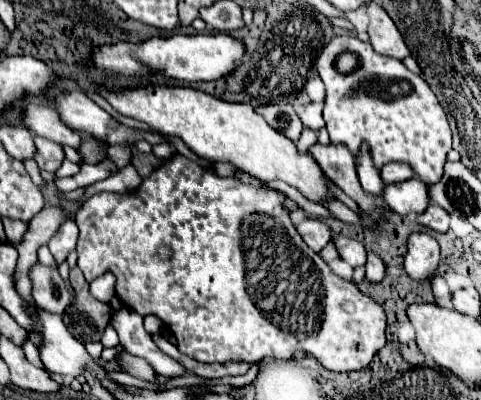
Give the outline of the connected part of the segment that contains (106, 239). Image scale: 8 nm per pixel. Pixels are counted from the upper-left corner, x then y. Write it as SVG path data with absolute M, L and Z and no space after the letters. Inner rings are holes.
M174 157L162 167L154 169L148 177L142 179L140 187L130 193L96 193L90 199L84 201L82 209L76 213L74 221L80 227L80 239L77 241L78 267L84 273L86 281L94 281L96 277L104 275L106 271L114 273L116 277L116 295L126 307L132 307L142 317L156 315L178 339L178 351L200 361L200 363L256 363L266 357L274 359L292 359L298 351L314 355L326 369L330 371L358 371L364 369L372 357L378 353L378 349L384 347L386 337L386 313L384 309L368 295L364 295L352 281L346 281L338 277L318 253L314 253L298 235L290 211L284 211L284 193L280 191L264 191L262 187L248 187L248 183L238 183L234 179L222 179L214 173L204 171L198 163L186 159L186 157ZM170 245L174 251L172 257L172 269L174 273L168 273L168 261L162 261L156 255L156 247Z

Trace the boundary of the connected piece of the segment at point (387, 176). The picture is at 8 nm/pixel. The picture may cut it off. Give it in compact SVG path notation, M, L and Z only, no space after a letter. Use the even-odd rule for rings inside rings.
M388 163L388 165L382 167L380 175L382 175L382 181L384 183L398 183L398 181L412 179L414 177L414 171L406 163Z

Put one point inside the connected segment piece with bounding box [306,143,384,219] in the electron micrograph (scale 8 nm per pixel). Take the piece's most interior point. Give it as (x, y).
(337, 164)

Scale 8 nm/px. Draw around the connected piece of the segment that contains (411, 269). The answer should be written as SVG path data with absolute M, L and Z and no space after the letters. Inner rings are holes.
M412 233L408 237L408 251L404 255L404 269L414 281L428 279L440 263L440 247L428 233Z

